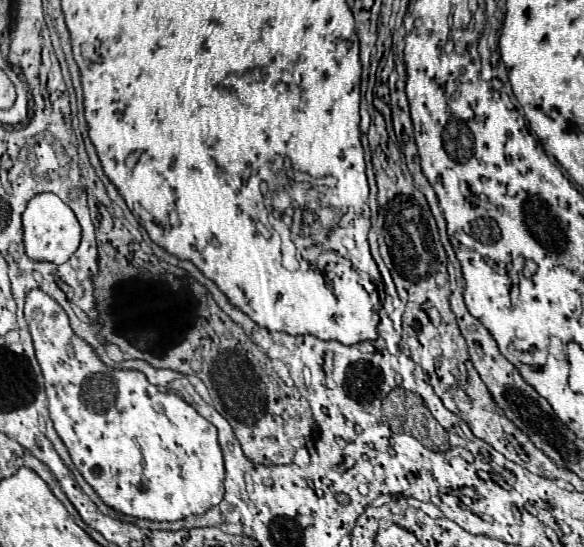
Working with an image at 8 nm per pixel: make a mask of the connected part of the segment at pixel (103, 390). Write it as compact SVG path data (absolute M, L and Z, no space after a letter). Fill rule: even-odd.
M40 288L28 292L24 318L30 326L36 358L46 380L48 410L54 428L66 444L74 466L98 492L104 504L128 516L156 522L174 522L192 514L204 514L208 508L222 502L224 458L218 444L218 430L206 418L202 418L180 396L152 386L142 372L108 368L92 348L92 362L88 352L88 358L76 366L74 356L82 356L82 338L74 334L64 308Z

